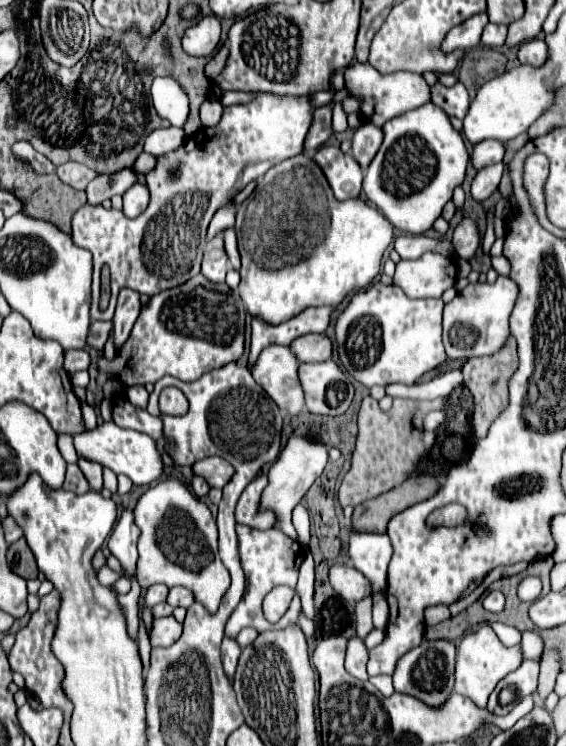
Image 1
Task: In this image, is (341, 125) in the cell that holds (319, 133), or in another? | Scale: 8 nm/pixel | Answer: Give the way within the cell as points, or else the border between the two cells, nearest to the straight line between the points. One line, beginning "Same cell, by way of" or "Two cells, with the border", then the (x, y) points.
Two cells, with the border (334, 105), (331, 122), (332, 131), (334, 132), (334, 134)

